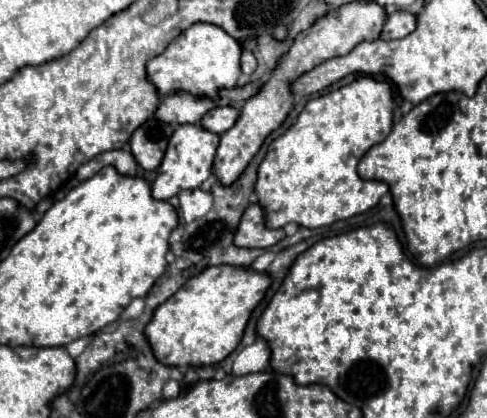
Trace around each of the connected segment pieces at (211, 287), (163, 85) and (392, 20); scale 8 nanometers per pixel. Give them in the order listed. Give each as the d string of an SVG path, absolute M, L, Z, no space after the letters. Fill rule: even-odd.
M231 264L205 268L161 304L149 328L145 328L149 344L153 344L153 352L157 352L157 360L169 366L219 364L239 346L251 312L263 300L269 286L271 276L253 268Z
M199 22L181 32L161 56L149 60L147 76L163 96L177 90L191 92L193 96L213 96L219 88L231 88L237 84L241 76L239 56L241 46L237 44L237 40L233 40L219 26Z
M393 12L387 22L385 28L381 32L381 40L395 40L395 38L403 38L409 32L413 32L415 28L415 16L409 12Z

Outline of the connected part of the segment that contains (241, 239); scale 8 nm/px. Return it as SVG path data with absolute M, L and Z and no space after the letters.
M251 204L241 218L237 228L235 244L243 248L269 248L285 238L283 230L271 230L265 224L265 208L261 204Z

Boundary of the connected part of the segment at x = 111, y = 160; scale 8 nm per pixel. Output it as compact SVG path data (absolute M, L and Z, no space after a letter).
M109 150L109 152L103 152L99 156L95 156L93 160L89 160L87 164L83 164L79 170L77 170L77 178L79 180L87 180L89 176L97 174L101 168L105 166L115 166L121 174L129 174L133 176L137 172L137 162L133 158L133 154L129 150Z

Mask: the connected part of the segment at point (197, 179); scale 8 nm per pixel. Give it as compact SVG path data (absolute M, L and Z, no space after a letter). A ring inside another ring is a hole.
M179 124L169 140L165 158L157 170L157 180L153 182L153 198L169 200L181 190L191 190L201 186L211 176L217 146L219 146L219 134L209 132L199 124Z

